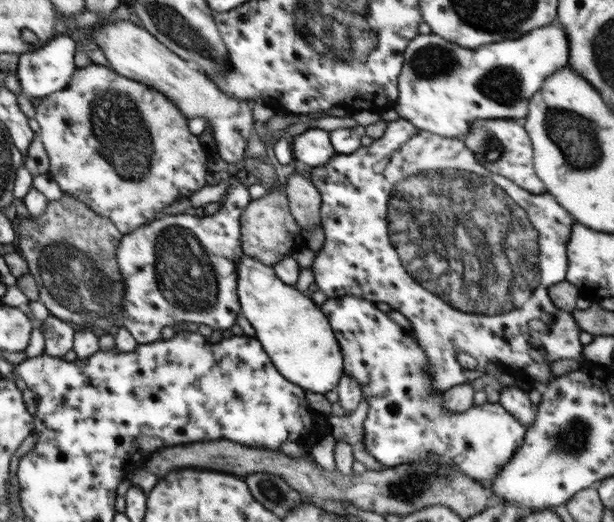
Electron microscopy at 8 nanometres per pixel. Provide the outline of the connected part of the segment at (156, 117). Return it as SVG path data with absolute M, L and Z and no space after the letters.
M92 63L86 67L75 69L75 73L71 77L71 83L65 89L42 98L41 104L36 108L34 119L37 120L41 127L38 137L41 143L43 143L49 158L49 177L59 185L61 191L75 196L75 198L87 204L95 213L111 220L122 234L131 233L131 231L135 231L141 225L155 220L160 216L162 209L169 207L171 203L175 203L182 197L190 198L193 193L207 185L207 174L210 170L207 167L208 161L206 156L209 151L199 143L197 136L190 133L188 128L189 120L180 113L173 101L167 99L163 93L159 93L159 91L155 91L155 89L151 89L151 87L139 83L139 81L123 77L115 70L104 65Z

